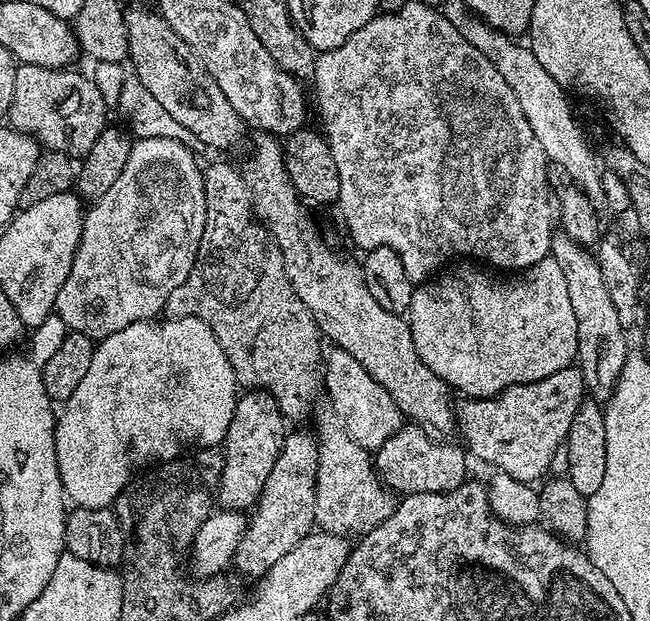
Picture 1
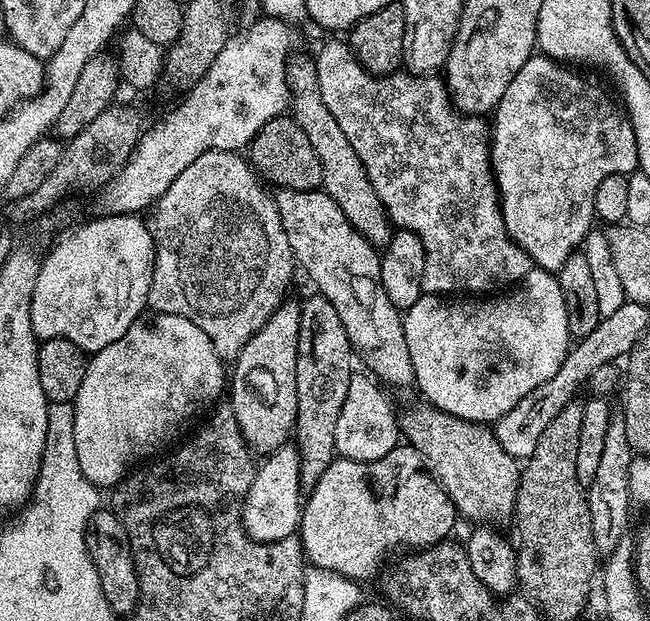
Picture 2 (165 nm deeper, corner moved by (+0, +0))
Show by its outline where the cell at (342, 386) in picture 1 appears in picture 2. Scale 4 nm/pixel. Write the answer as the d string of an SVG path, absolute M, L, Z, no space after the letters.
M353 374L350 378L350 390L346 390L346 402L342 402L338 426L334 426L334 442L343 459L367 462L390 454L390 450L397 448L402 433L397 409L392 409L388 401L389 393L371 375L363 375Z

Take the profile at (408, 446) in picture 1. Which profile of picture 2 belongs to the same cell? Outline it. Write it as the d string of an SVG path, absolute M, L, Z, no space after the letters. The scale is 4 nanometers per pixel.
M397 446L390 450L390 454L367 463L363 460L333 459L303 501L298 535L309 565L337 572L350 580L365 582L379 570L388 552L395 548L404 548L407 544L431 546L447 541L456 520L456 507L428 471L415 448Z

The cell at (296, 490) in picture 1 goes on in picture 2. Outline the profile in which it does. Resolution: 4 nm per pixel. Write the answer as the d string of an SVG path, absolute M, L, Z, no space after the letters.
M312 294L308 301L300 304L300 325L298 326L298 358L296 359L296 389L298 390L298 410L294 429L294 444L300 450L300 483L311 490L322 478L326 466L330 466L337 455L334 442L334 426L338 426L338 414L342 414L342 402L346 402L346 390L350 390L350 378L354 374L354 349L338 318L338 310L326 302L319 294Z

